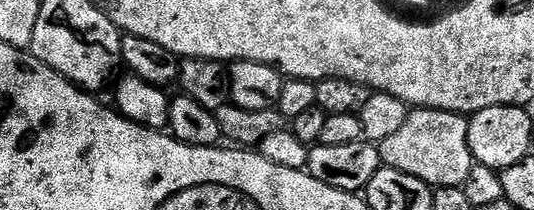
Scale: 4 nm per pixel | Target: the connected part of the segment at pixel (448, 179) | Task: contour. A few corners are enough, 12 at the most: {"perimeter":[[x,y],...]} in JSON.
{"perimeter":[[412,110],[377,146],[382,166],[432,189],[473,165],[467,119]]}

